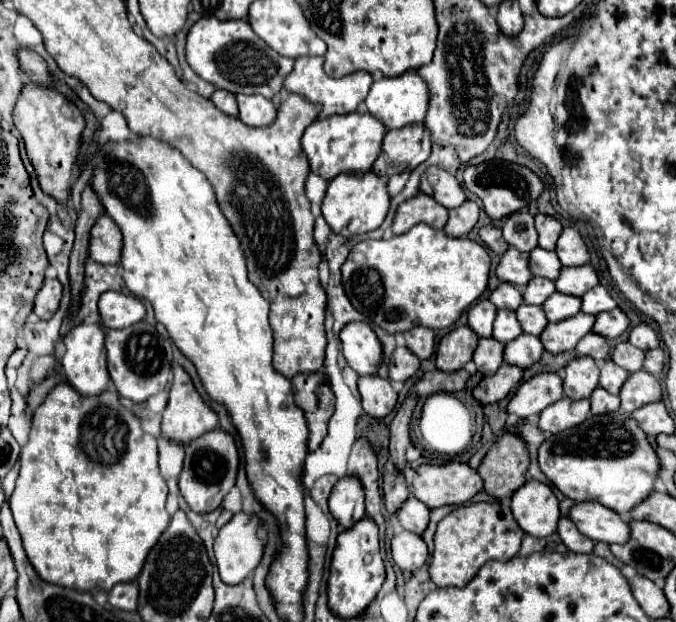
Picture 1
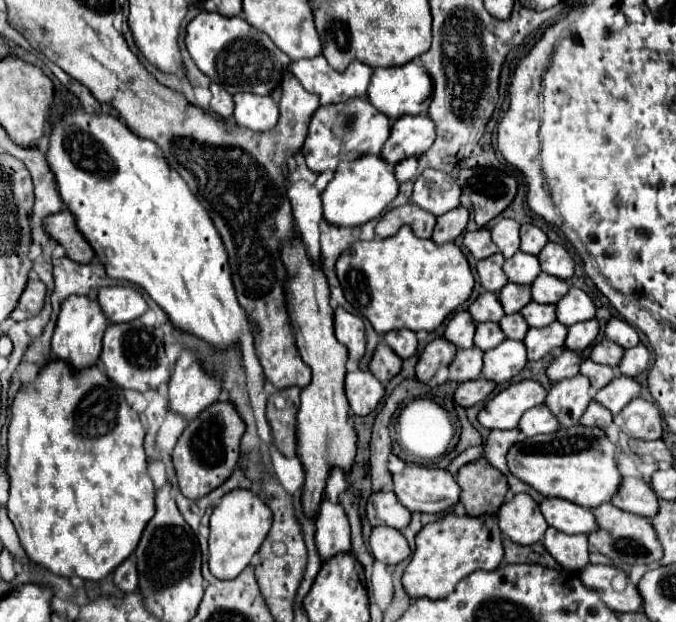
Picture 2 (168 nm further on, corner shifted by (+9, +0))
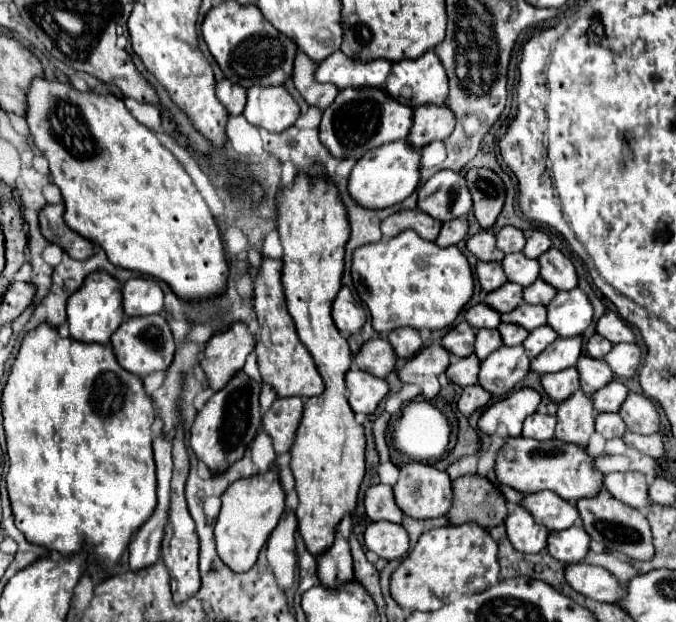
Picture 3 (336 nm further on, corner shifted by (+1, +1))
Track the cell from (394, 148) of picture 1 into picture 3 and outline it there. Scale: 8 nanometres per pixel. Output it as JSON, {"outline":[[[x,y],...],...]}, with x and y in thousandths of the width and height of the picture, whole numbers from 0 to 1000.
{"outline":[[[626,169],[614,175],[611,204],[602,227],[620,243],[638,227],[658,227],[673,204],[673,185],[655,169]]]}

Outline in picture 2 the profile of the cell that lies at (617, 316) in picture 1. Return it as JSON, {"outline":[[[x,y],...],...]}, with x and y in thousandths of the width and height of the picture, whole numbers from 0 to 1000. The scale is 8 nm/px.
{"outline":[[[874,511],[868,518],[857,518],[851,524],[842,524],[836,559],[859,566],[880,550],[883,537],[886,537],[886,514],[883,511]]]}

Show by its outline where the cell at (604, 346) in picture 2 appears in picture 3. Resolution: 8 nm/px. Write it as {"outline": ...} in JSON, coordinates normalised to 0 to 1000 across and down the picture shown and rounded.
{"outline":[[[877,535],[877,539],[868,545],[865,564],[868,564],[868,571],[877,574],[877,577],[892,577],[892,574],[904,564],[904,558],[907,558],[907,551],[901,551],[898,545],[892,545],[892,542],[886,542],[883,535]]]}

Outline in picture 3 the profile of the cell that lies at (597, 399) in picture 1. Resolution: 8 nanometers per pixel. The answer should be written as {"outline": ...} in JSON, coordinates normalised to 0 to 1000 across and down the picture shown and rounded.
{"outline":[[[889,664],[883,667],[883,683],[880,683],[883,696],[895,706],[907,706],[907,703],[922,703],[925,699],[925,680],[916,670],[916,664]]]}

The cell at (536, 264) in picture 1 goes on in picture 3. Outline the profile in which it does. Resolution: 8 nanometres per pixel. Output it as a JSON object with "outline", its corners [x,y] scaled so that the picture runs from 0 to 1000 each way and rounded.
{"outline":[[[756,407],[747,410],[741,420],[741,429],[750,442],[750,452],[759,452],[765,458],[786,458],[797,445],[797,423],[794,416],[783,416],[774,407]]]}

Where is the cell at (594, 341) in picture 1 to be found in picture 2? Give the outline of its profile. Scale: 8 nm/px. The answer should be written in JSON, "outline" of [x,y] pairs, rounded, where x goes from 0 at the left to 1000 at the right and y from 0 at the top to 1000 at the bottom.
{"outline":[[[830,563],[818,585],[809,592],[809,605],[815,614],[827,614],[830,608],[845,608],[851,601],[857,601],[857,582],[862,582],[859,566],[848,566],[848,563]]]}

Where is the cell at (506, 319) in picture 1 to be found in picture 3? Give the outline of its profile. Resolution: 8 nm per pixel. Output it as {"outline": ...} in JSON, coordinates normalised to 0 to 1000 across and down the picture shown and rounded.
{"outline":[[[709,529],[703,535],[703,571],[709,574],[709,580],[720,577],[720,571],[735,564],[741,555],[744,548],[735,529]]]}

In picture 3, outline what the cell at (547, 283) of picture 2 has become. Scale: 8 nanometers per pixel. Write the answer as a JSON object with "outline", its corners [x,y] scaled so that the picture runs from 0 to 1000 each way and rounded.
{"outline":[[[803,449],[791,452],[788,458],[774,465],[774,481],[786,490],[809,490],[818,477],[821,477],[821,465],[815,465],[815,458],[809,458]]]}

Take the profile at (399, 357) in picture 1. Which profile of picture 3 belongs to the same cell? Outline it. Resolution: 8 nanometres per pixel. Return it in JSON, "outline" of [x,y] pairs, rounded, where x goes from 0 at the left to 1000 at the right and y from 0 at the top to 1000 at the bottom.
{"outline":[[[558,542],[558,545],[540,548],[540,555],[534,555],[522,580],[534,596],[543,596],[561,609],[570,609],[584,593],[587,574],[575,548]]]}

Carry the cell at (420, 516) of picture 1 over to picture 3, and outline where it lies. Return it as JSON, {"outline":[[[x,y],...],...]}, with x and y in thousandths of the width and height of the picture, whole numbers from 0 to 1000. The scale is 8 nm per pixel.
{"outline":[[[549,780],[540,789],[540,822],[549,838],[578,838],[593,841],[596,825],[584,812],[581,786],[575,780]]]}

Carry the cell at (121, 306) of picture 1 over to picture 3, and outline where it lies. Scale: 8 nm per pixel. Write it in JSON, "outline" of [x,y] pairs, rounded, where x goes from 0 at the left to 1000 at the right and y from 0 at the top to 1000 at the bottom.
{"outline":[[[197,445],[182,458],[182,497],[188,510],[226,506],[241,497],[241,468],[229,445]]]}

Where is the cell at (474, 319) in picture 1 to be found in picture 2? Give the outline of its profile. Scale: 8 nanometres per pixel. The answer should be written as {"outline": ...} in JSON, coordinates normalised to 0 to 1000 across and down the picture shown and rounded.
{"outline":[[[691,498],[676,502],[661,527],[658,527],[658,543],[670,550],[676,559],[697,559],[700,556],[700,540],[703,540],[703,514]]]}

